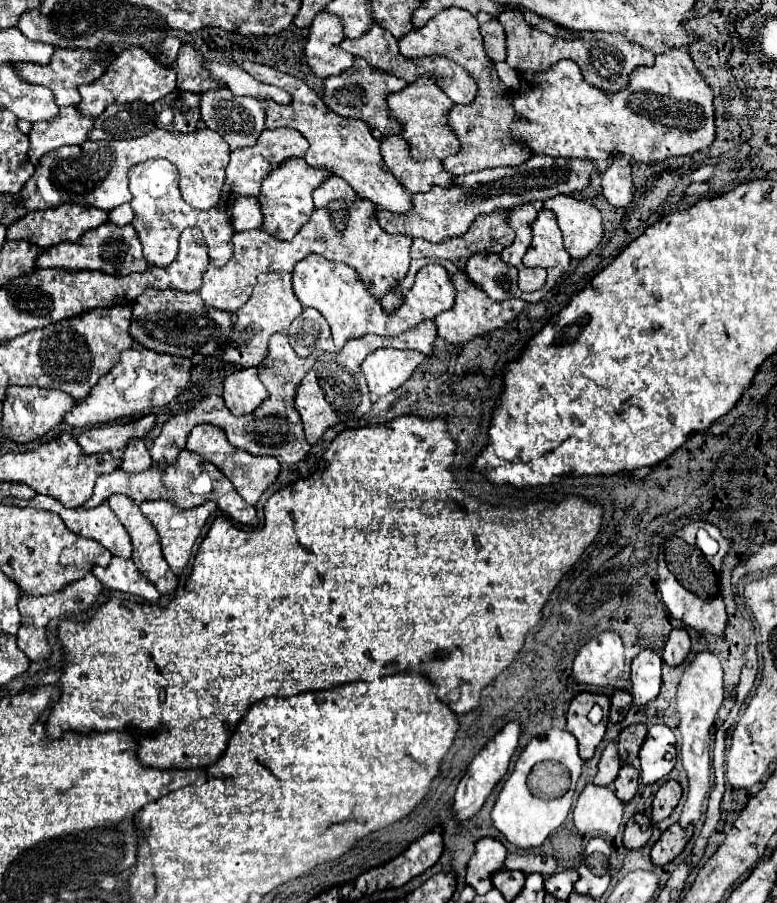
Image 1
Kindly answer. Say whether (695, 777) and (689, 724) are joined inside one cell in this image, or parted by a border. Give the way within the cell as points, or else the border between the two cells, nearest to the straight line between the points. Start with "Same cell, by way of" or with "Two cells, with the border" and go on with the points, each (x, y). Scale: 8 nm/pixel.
Same cell, by way of (688, 756)

